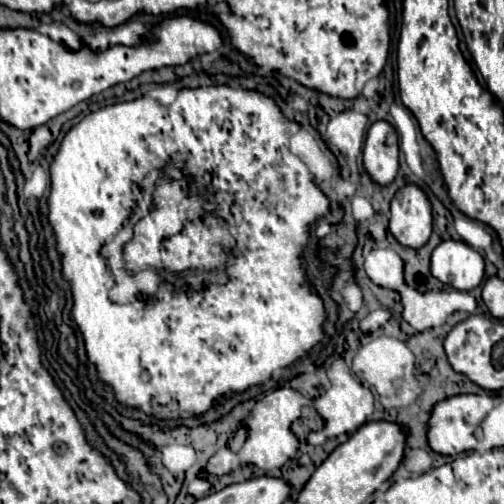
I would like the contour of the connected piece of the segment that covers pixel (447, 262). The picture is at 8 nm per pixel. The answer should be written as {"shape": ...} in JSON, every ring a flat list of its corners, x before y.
{"shape":[[444,240,432,252,432,274,456,290,472,290,484,278,484,258,466,242]]}

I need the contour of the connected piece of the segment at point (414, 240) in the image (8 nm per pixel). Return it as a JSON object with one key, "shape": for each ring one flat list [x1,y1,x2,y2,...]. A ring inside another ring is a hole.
{"shape":[[406,184,392,200,390,232,408,248,420,248,432,234,432,202,418,184]]}

